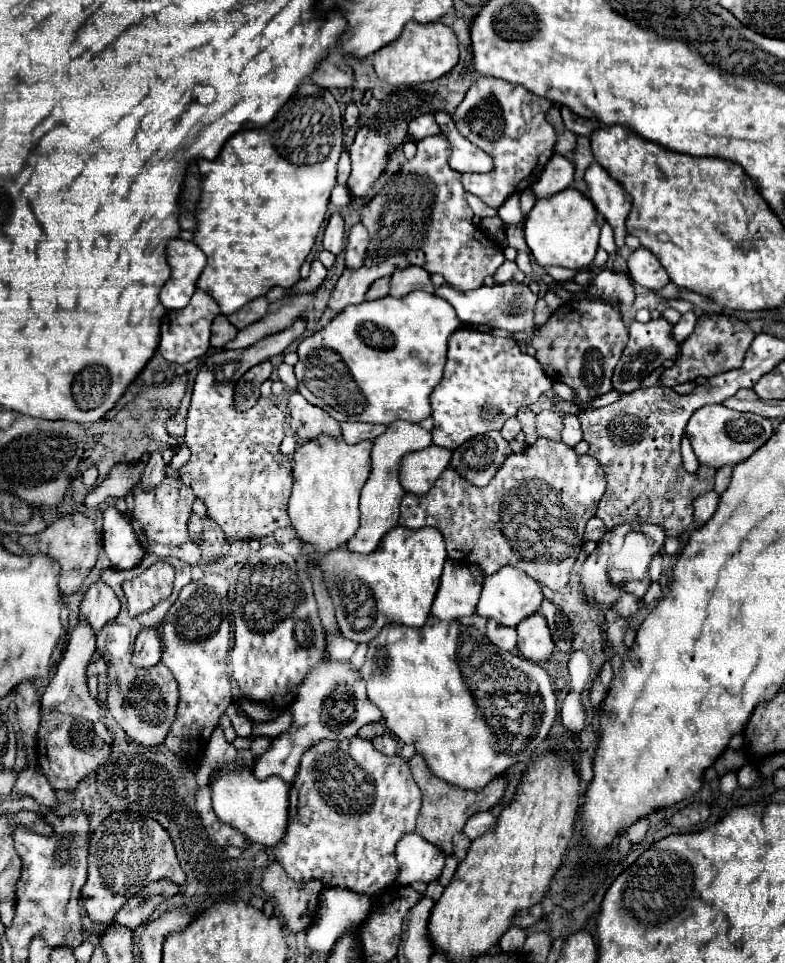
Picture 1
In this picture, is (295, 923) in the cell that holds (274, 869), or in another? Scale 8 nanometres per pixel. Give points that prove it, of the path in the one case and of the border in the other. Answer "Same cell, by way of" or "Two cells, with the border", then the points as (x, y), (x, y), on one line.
Same cell, by way of (286, 896)

